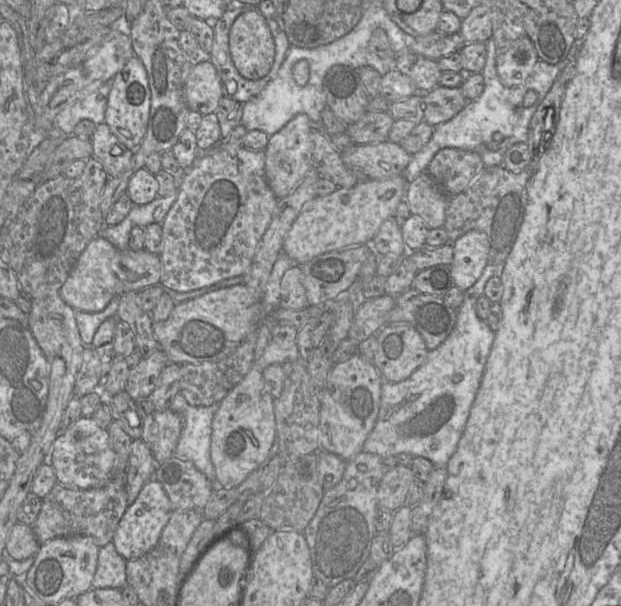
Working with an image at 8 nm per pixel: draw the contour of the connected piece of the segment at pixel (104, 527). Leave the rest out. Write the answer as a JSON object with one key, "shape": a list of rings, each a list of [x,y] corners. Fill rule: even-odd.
{"shape":[[[115,420],[110,423],[107,431],[110,445],[116,455],[115,466],[109,480],[103,486],[85,490],[66,488],[57,482],[42,499],[40,512],[31,525],[39,544],[57,537],[71,535],[91,536],[100,548],[112,542],[118,523],[128,507],[125,488],[126,469],[133,439]]]}

